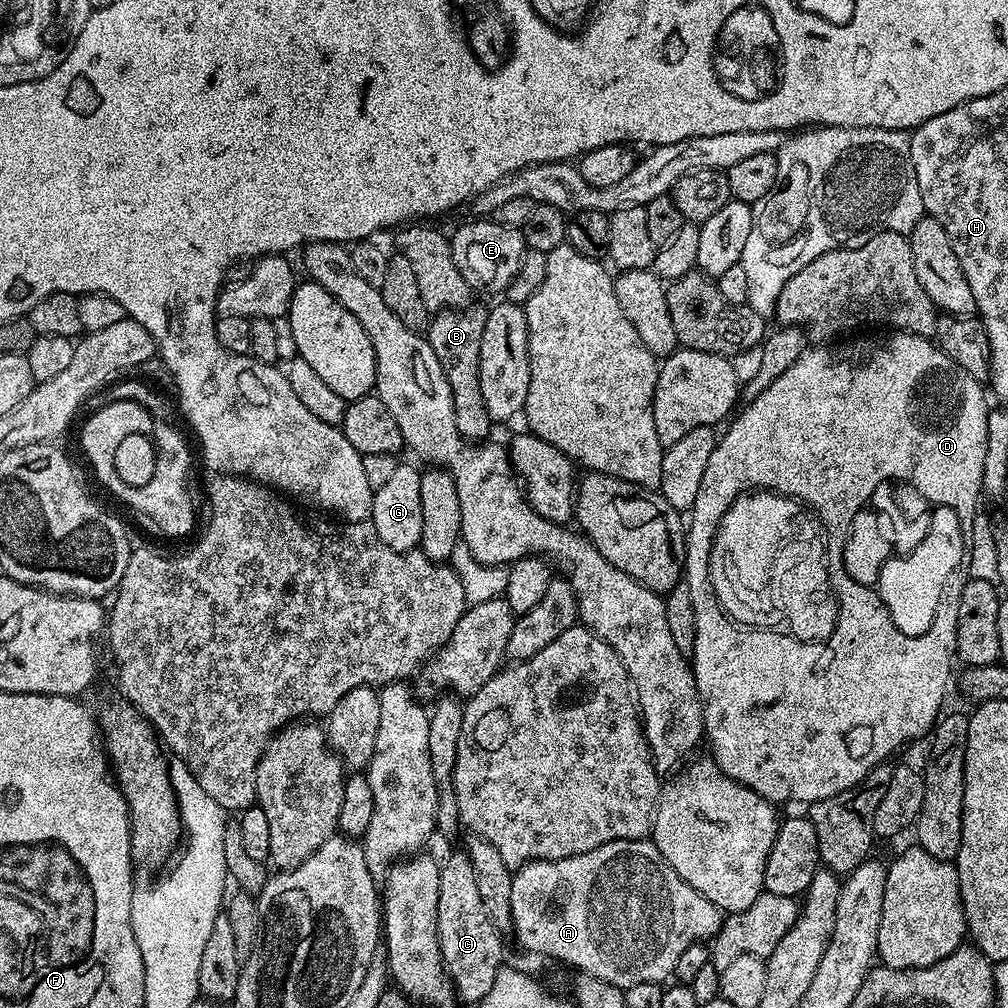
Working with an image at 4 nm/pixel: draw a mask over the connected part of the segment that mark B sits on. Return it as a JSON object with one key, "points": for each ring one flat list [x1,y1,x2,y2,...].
{"points":[[469,306,459,310,437,312,431,317,426,329,426,338,438,354,438,362,442,366,442,374,446,374,446,382,450,382,450,394,454,398,454,422,458,426,458,434,469,442,480,442,491,428,494,421,490,414,486,414,486,402,482,398,482,382,478,382,478,354,482,354,482,330,488,317,487,311,482,307]]}

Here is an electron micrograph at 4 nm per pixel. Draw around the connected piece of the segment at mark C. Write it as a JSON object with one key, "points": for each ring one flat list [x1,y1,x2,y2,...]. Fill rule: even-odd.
{"points":[[467,851,456,852,440,865,438,878,438,942,442,950,444,968,456,988,457,997,472,1006,486,998,490,986,494,986,494,974,505,963,504,940,501,929,486,914,482,906,482,894,478,894,478,881,474,878,474,866]]}

